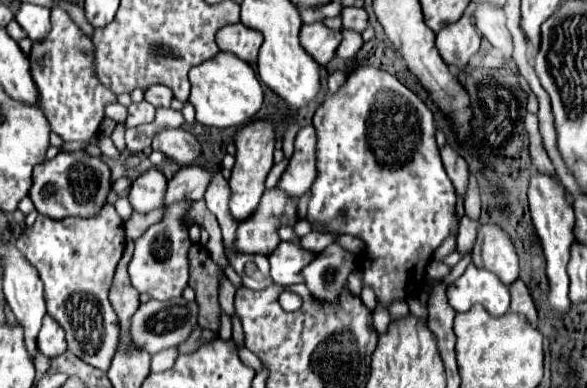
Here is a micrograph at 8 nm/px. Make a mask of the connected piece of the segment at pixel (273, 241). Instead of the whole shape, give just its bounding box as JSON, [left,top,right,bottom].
[236,188,298,256]

